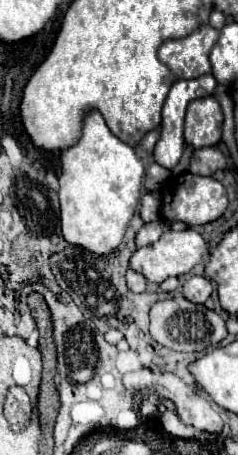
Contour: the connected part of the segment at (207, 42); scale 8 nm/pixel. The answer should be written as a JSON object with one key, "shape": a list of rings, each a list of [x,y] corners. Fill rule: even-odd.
{"shape":[[[211,25],[199,27],[185,39],[167,41],[159,47],[159,61],[163,61],[177,79],[195,79],[211,71],[209,51],[219,39],[219,31]]]}

